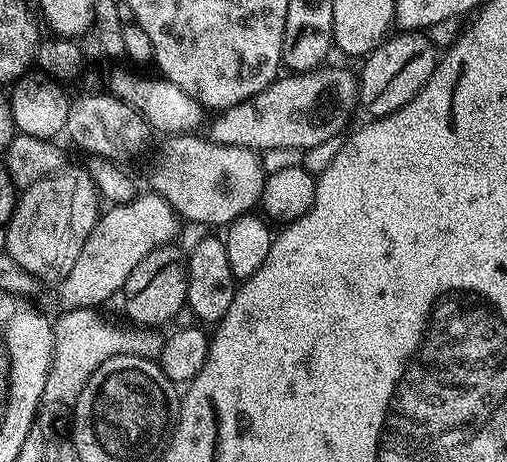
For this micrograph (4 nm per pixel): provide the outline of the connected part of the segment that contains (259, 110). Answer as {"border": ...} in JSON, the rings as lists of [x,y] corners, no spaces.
{"border":[[[329,67],[281,76],[250,101],[221,110],[209,140],[263,153],[278,148],[307,151],[339,136],[358,105],[357,78],[344,69]]]}

